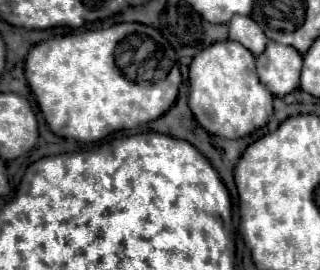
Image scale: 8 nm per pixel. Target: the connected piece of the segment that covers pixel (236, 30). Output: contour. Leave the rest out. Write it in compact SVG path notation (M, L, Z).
M235 16L229 22L229 40L243 44L253 56L259 56L265 50L267 36L249 16Z

